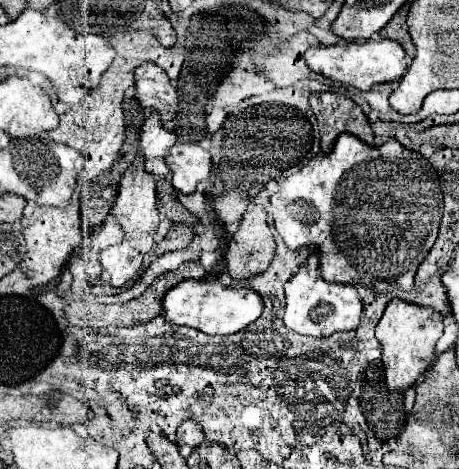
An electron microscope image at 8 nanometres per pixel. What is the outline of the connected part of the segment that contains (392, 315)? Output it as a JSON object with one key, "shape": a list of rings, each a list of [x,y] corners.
{"shape":[[[393,298],[375,328],[375,336],[383,346],[383,364],[385,364],[385,382],[389,390],[405,390],[415,384],[421,374],[427,370],[431,362],[431,354],[435,350],[437,340],[443,334],[443,318],[435,314],[435,310],[427,310],[423,306],[409,304],[405,300]]]}

